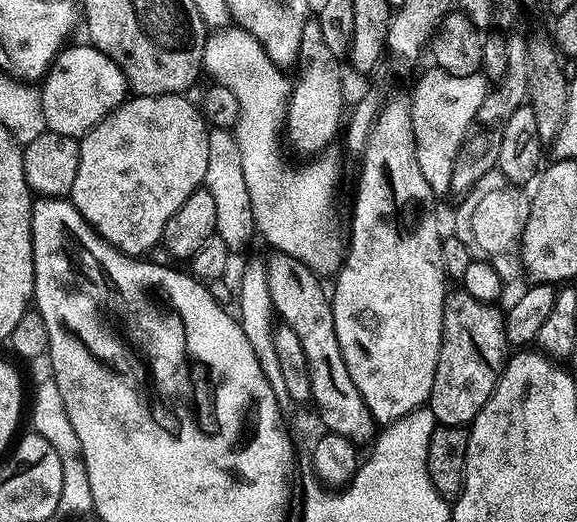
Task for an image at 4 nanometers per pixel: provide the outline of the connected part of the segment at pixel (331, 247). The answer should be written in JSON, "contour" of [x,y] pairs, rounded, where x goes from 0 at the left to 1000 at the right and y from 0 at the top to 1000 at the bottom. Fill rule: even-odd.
{"contour":[[[399,48],[376,57],[364,57],[355,69],[352,94],[352,136],[364,144],[367,157],[392,165],[412,193],[412,228],[407,241],[407,261],[419,303],[421,341],[433,372],[433,400],[440,408],[444,441],[451,456],[468,466],[468,475],[497,485],[518,500],[525,500],[539,517],[551,523],[582,521],[594,502],[594,443],[584,437],[584,412],[577,406],[577,372],[584,366],[584,312],[577,305],[542,301],[530,320],[513,328],[497,307],[487,299],[487,266],[490,274],[490,245],[494,216],[501,203],[504,180],[503,153],[494,153],[496,138],[463,109],[459,96],[419,52]]]}

